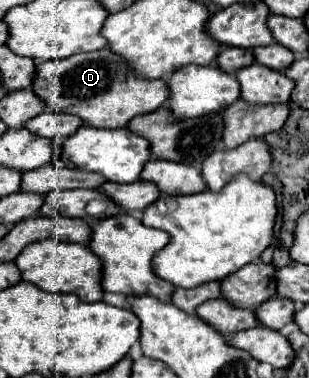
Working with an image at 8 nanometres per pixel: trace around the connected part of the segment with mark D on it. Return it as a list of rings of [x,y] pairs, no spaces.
[[[109,47],[91,53],[77,53],[61,61],[39,63],[33,91],[45,99],[51,109],[77,115],[85,123],[103,129],[125,127],[135,115],[151,113],[169,99],[165,79],[145,79],[135,75],[129,61],[113,53]]]

